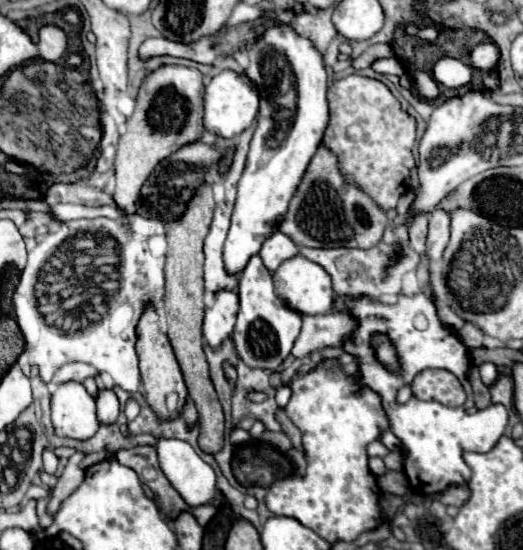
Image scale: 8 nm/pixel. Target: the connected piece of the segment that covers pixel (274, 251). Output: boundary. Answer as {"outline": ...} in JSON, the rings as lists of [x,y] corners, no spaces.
{"outline":[[[280,231],[272,233],[264,241],[264,245],[260,249],[260,259],[262,259],[262,263],[264,263],[264,267],[268,271],[276,271],[282,261],[286,261],[286,259],[290,259],[294,255],[298,255],[296,243],[290,237],[286,237],[284,233],[280,233]]]}

